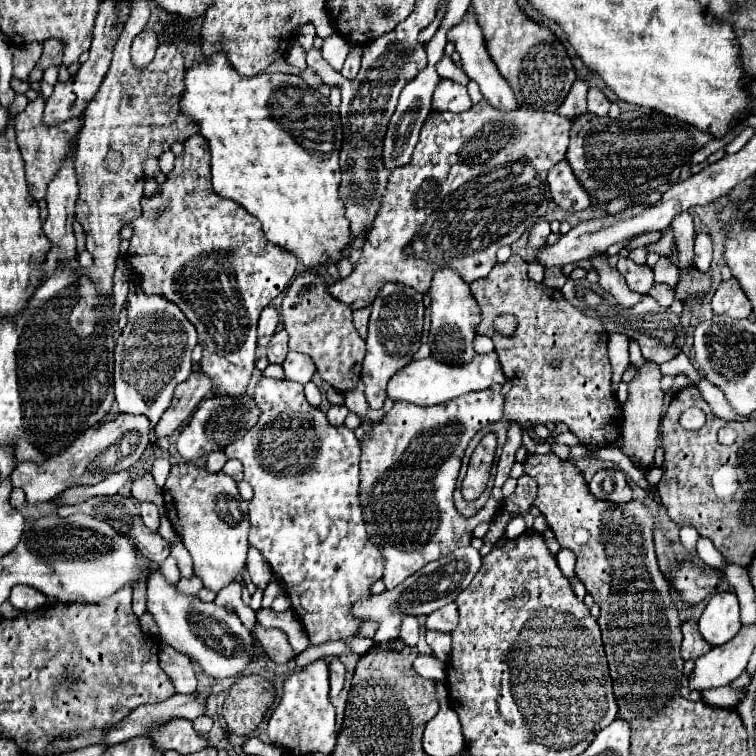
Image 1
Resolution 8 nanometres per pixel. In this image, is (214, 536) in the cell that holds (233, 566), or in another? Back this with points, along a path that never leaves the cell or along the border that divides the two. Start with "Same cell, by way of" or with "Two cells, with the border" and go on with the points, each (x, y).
Same cell, by way of (227, 551)

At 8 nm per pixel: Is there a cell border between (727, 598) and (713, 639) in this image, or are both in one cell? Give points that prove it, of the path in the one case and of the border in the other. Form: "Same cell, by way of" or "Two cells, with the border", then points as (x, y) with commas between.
Same cell, by way of (722, 621)

